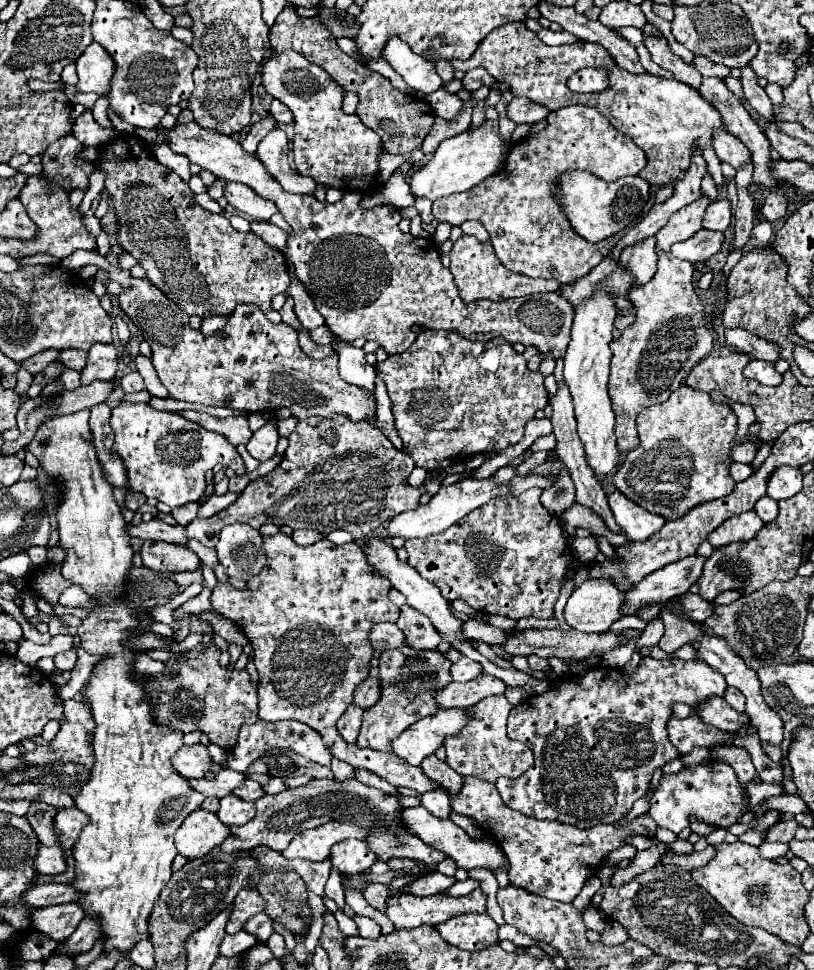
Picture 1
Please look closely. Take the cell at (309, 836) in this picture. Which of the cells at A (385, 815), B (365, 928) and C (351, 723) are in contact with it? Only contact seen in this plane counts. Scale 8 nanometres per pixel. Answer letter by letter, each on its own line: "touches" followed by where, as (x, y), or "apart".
A: touches (329, 821)
B: apart
C: apart

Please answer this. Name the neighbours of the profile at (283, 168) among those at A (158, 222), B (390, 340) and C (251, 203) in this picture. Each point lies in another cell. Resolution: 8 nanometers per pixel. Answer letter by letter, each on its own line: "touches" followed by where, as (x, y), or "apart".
A: apart
B: touches (277, 181)
C: apart

